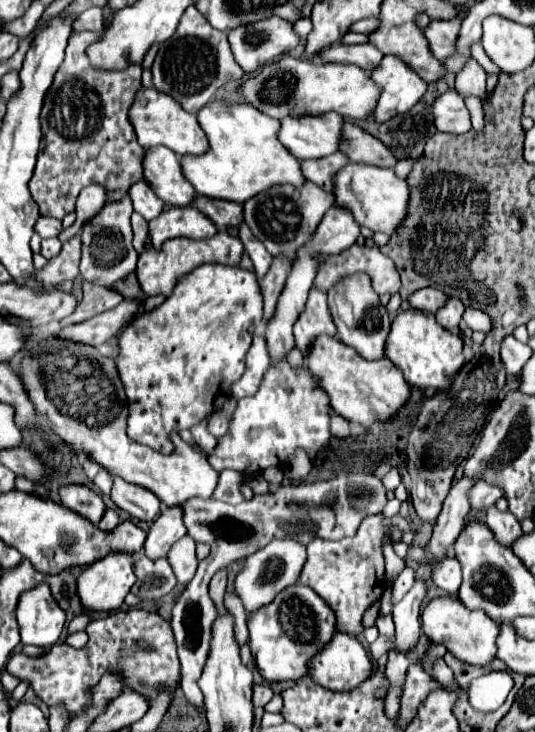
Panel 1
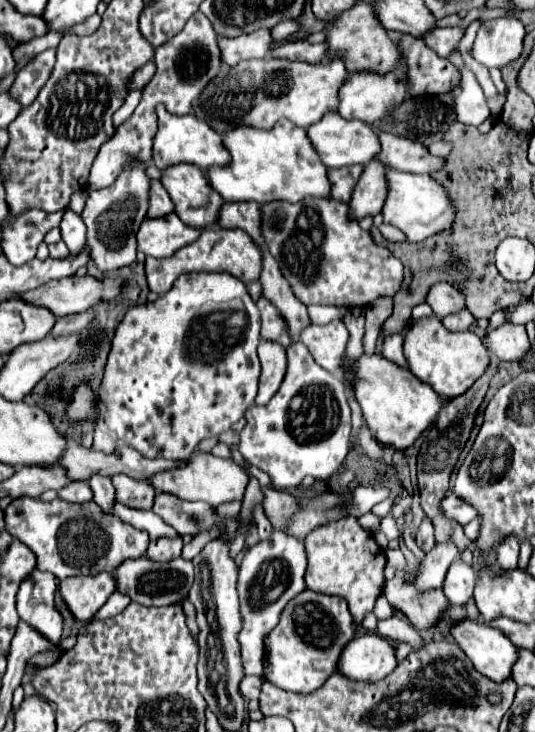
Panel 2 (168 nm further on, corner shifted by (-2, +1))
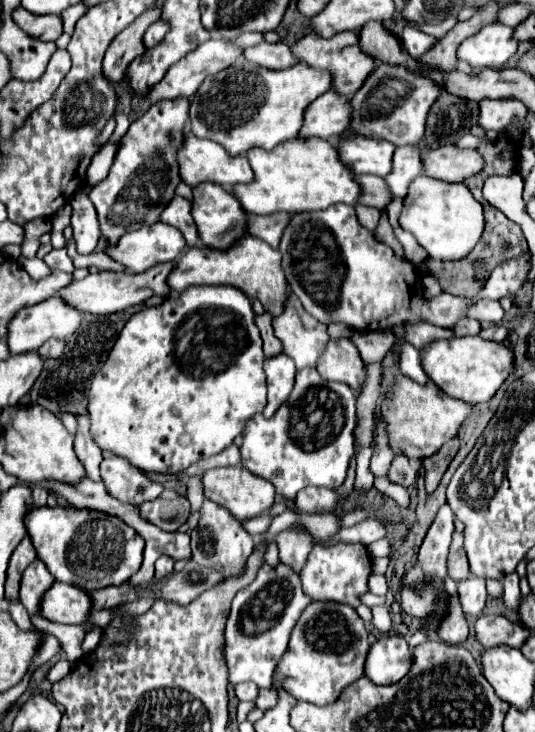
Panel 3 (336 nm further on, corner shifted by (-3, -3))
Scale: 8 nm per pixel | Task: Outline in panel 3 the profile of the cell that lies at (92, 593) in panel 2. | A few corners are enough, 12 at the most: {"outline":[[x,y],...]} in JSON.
{"outline":[[54,582],[40,614],[60,624],[84,624],[92,596]]}

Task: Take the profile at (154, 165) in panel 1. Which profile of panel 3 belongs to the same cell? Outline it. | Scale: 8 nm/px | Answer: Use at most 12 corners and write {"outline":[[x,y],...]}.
{"outline":[[220,184],[192,188],[204,246],[228,248],[246,232],[246,212]]}

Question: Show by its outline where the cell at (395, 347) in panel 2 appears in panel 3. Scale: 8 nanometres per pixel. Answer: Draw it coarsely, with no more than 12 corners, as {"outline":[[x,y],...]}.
{"outline":[[402,344],[398,368],[418,384],[428,376],[420,368],[420,354],[414,346]]}

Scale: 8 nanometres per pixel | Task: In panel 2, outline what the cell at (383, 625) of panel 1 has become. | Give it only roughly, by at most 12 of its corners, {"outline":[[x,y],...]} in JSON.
{"outline":[[383,594],[379,596],[373,612],[377,618],[393,616],[391,604]]}

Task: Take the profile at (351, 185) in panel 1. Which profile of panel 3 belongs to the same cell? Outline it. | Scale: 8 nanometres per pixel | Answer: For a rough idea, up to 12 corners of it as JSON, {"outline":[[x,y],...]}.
{"outline":[[412,180],[398,222],[434,260],[484,228],[464,184]]}

